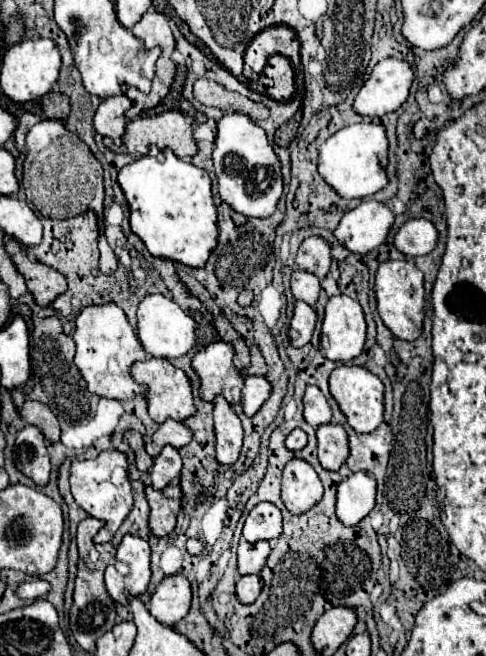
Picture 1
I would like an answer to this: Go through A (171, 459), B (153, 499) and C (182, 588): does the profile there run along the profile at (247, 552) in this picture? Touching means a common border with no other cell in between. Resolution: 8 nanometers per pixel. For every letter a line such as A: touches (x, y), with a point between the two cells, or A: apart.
A: apart
B: apart
C: apart

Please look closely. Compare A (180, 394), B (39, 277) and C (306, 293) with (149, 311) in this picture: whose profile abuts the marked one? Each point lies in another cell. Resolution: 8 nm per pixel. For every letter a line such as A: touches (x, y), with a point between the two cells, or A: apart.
A: touches (159, 357)
B: apart
C: apart

